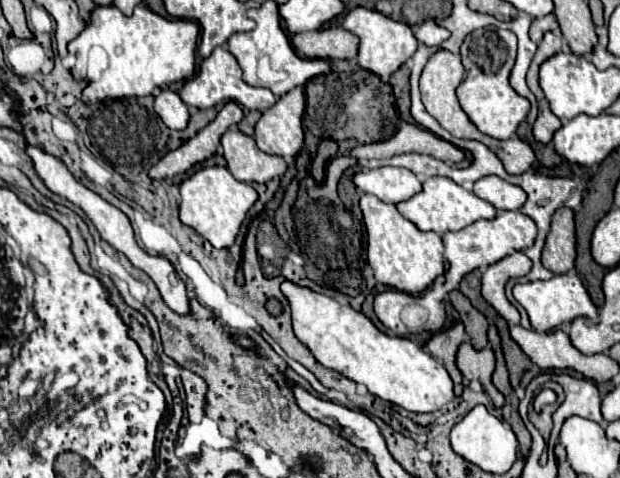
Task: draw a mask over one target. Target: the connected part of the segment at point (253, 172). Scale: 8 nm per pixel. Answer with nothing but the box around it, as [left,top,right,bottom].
[222,126,286,182]

